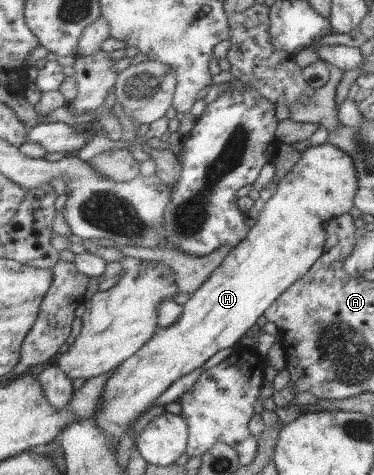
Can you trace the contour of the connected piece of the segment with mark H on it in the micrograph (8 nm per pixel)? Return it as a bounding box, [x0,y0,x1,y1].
[92,142,357,447]

